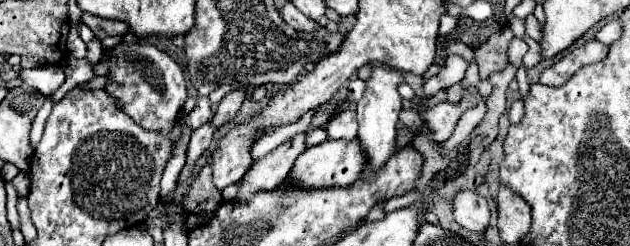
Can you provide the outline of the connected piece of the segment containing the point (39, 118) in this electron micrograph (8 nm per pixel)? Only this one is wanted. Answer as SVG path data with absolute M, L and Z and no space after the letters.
M45 101L32 123L30 131L30 143L33 150L36 148L38 142L40 141L45 122L51 110L52 110L52 103L50 101Z

